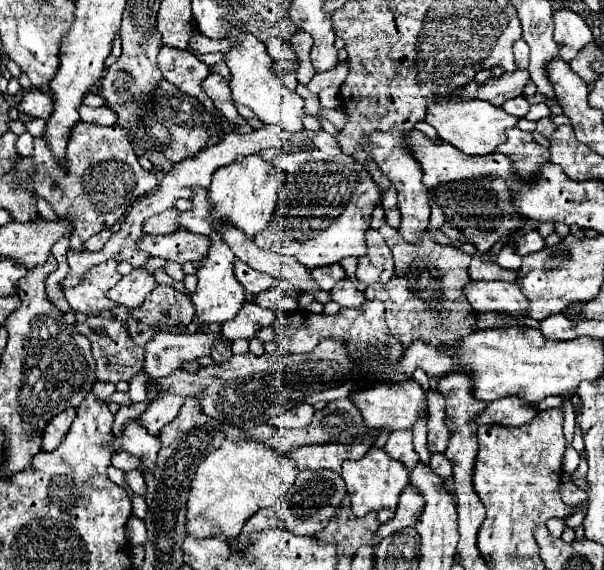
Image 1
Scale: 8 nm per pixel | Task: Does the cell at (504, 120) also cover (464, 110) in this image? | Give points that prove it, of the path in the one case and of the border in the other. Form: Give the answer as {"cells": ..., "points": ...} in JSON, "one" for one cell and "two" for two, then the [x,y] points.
{"cells":"one","points":[[496,123]]}

